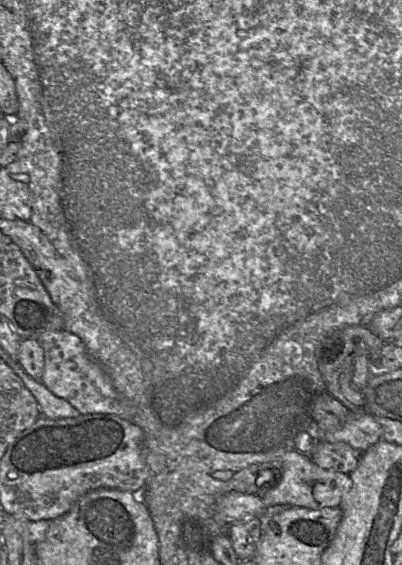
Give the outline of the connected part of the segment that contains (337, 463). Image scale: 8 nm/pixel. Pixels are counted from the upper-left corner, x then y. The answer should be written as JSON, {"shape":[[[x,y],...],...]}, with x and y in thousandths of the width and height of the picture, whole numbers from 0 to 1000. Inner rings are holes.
{"shape":[[[794,782],[771,812],[789,825],[871,839],[893,819],[896,804],[856,782]]]}

